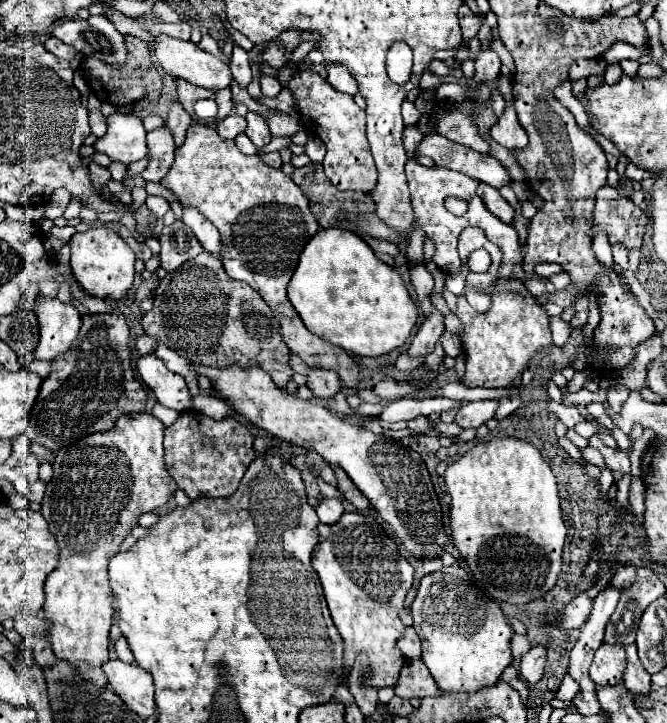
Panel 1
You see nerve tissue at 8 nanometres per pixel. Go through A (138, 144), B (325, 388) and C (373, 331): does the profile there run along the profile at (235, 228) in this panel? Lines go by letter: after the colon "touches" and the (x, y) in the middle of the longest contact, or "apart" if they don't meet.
A: apart
B: touches (330, 369)
C: touches (297, 311)

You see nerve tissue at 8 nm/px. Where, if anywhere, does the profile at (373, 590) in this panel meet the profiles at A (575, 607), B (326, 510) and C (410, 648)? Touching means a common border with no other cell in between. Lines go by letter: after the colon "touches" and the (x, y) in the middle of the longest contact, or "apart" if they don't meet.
A: apart
B: touches (332, 524)
C: touches (398, 646)

